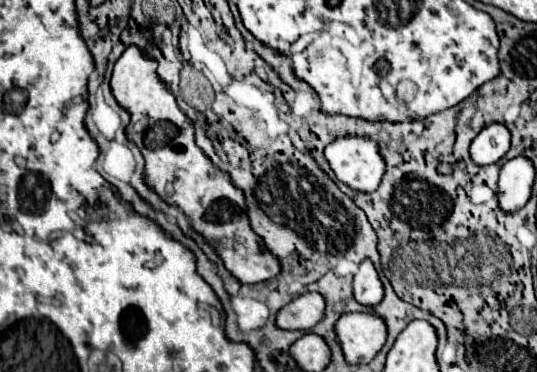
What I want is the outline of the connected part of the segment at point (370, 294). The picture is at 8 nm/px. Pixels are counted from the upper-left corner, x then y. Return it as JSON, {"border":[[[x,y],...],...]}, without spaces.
{"border":[[[369,260],[359,264],[359,272],[353,278],[353,298],[363,306],[375,306],[383,298],[383,284]]]}

